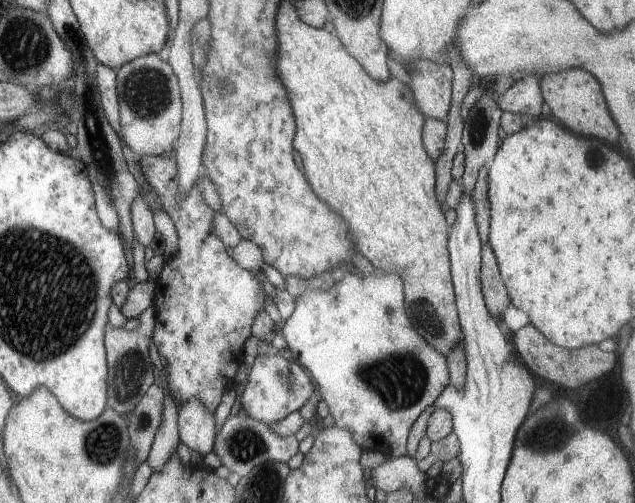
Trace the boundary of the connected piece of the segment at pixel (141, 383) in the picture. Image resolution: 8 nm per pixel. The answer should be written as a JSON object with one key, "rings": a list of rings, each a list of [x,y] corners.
{"rings":[[[147,307],[137,318],[139,325],[133,331],[108,327],[104,330],[104,348],[107,363],[106,407],[121,415],[128,415],[153,383],[153,366],[149,360],[149,339],[155,327],[154,307]]]}

